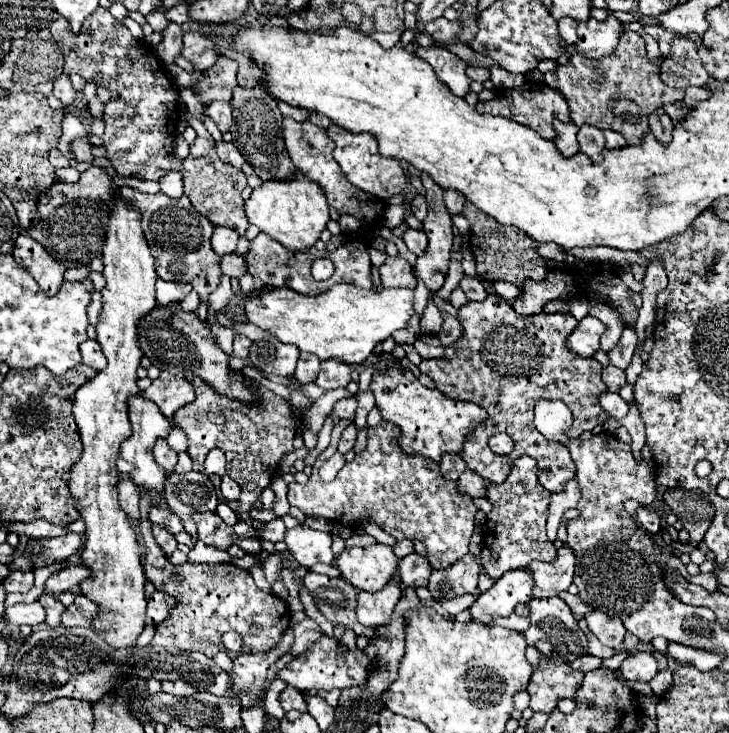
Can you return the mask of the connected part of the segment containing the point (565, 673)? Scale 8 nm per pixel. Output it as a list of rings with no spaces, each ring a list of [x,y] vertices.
[[[544,657],[528,683],[530,709],[534,713],[554,711],[560,699],[576,695],[576,691],[582,685],[582,679],[584,679],[584,673],[572,671],[566,661]]]

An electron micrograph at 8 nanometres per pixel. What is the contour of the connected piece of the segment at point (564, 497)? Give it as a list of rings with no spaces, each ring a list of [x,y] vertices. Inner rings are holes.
[[[572,479],[562,493],[554,493],[550,501],[550,517],[546,523],[548,539],[556,539],[556,531],[560,527],[560,521],[568,509],[574,509],[580,499],[580,487],[576,485],[576,479]]]

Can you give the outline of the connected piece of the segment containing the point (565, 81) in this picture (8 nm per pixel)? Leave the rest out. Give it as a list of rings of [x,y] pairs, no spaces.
[[[634,31],[622,33],[612,55],[604,59],[588,59],[574,53],[566,65],[556,63],[556,69],[544,77],[550,87],[558,89],[566,97],[572,123],[578,127],[596,125],[600,129],[618,131],[626,137],[628,145],[640,145],[640,141],[648,135],[650,113],[684,95],[684,89],[672,89],[660,81],[660,67],[648,61],[644,39]]]

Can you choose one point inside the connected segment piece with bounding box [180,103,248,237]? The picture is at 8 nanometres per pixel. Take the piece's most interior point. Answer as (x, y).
(213, 196)

